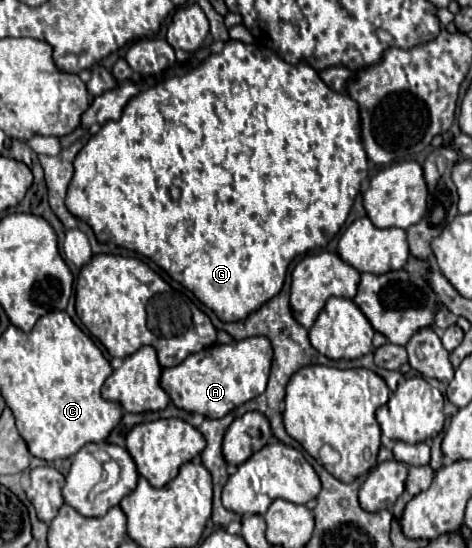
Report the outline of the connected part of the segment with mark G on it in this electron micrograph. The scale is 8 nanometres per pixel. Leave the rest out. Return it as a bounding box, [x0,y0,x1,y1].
[67,40,367,322]

